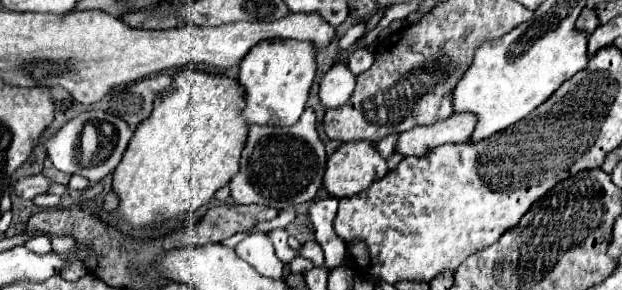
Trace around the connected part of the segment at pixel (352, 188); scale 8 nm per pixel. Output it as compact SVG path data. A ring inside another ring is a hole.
M343 142L327 160L323 186L331 196L343 198L367 190L373 182L381 180L389 172L387 160L377 152L373 142Z

